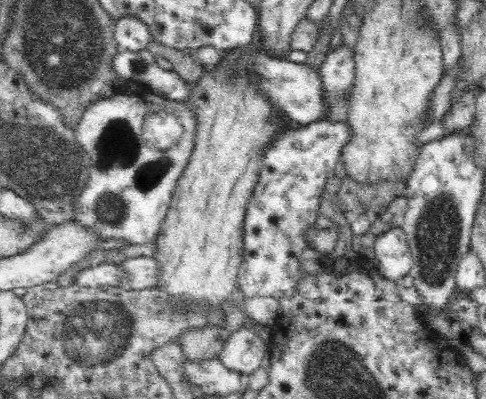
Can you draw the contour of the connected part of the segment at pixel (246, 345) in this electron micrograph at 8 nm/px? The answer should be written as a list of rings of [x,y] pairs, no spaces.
[[[240,326],[229,331],[218,349],[218,358],[227,366],[244,376],[256,371],[264,356],[270,352],[263,340],[252,330]]]

